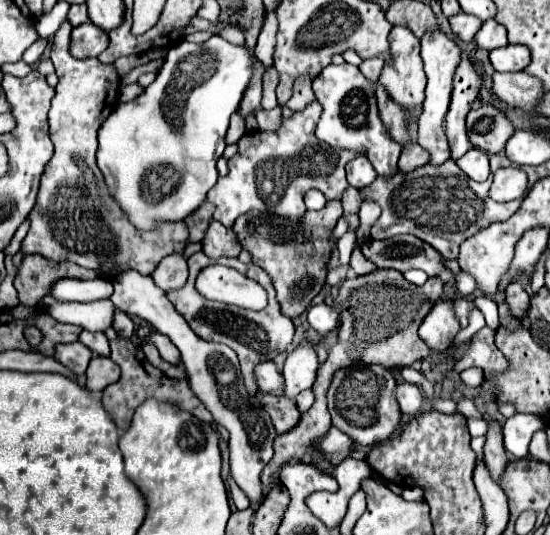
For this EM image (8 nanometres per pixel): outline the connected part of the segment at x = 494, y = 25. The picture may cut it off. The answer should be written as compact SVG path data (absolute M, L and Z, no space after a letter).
M489 19L481 25L481 29L477 31L475 35L475 43L481 47L481 49L487 49L487 51L493 51L497 47L505 47L507 45L507 29L503 25L499 25L497 21Z

